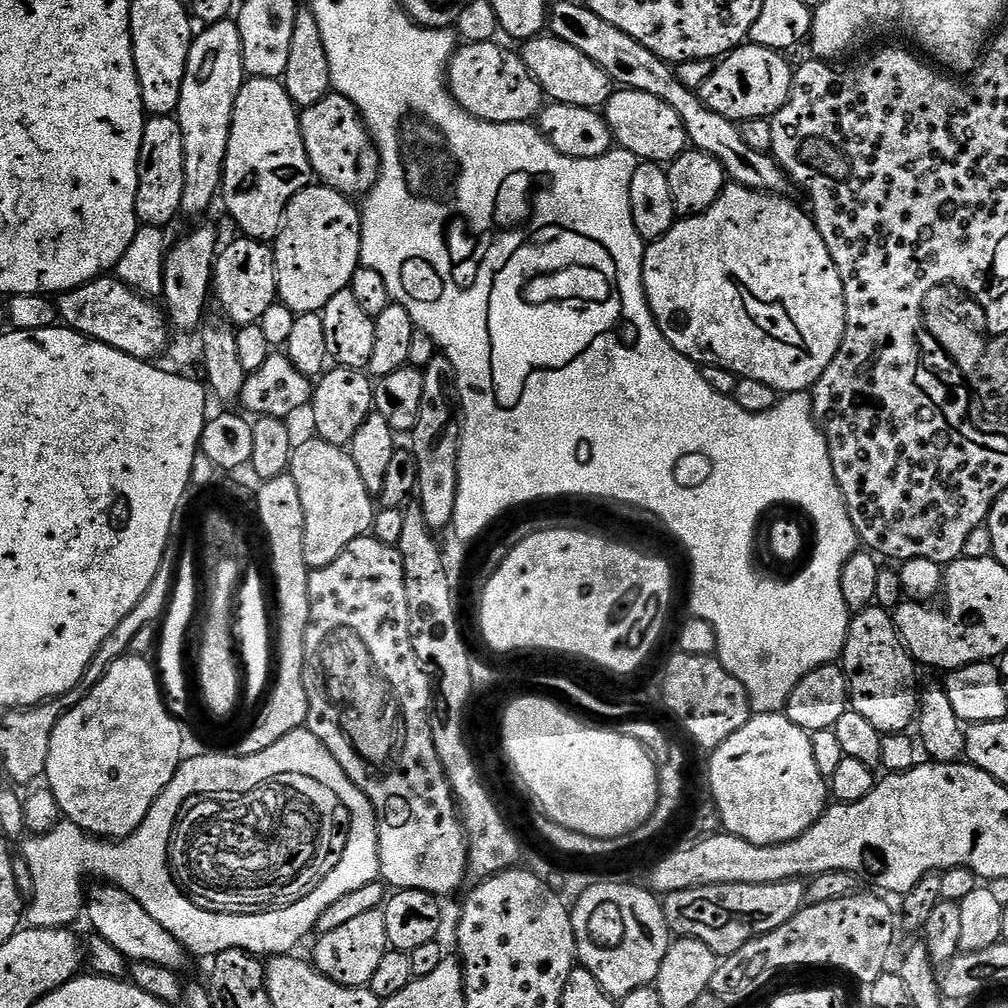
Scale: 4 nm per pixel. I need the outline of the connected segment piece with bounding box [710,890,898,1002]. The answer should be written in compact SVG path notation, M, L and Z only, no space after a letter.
M853 890L849 896L834 898L834 902L818 902L817 904L805 903L790 922L778 926L778 930L770 930L770 934L754 938L742 946L734 954L723 957L716 965L716 973L712 979L711 992L719 1000L748 1000L756 996L772 979L776 972L783 968L820 968L825 964L828 968L837 968L840 972L849 972L856 980L861 980L865 986L871 986L880 975L889 967L888 955L892 952L892 939L896 936L898 916L892 913L892 908L887 904L883 895L872 892Z

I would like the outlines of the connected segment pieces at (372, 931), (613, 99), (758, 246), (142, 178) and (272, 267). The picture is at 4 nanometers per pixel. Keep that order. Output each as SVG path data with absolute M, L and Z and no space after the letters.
M380 910L361 914L359 918L338 926L338 930L323 933L319 939L316 949L310 955L311 963L322 974L326 974L326 978L351 988L367 986L370 978L374 978L374 973L378 971L382 958L390 951L386 938L386 918Z
M620 88L613 91L602 109L602 115L610 126L613 141L619 147L630 150L637 161L667 166L689 147L688 135L678 110L674 110L674 106L666 106L662 98L654 98L654 94Z
M735 182L725 183L718 199L702 214L685 216L677 219L672 229L661 240L651 241L644 249L644 293L648 299L650 310L670 346L678 350L689 360L698 365L719 364L720 367L736 373L737 377L766 382L777 394L791 394L794 392L808 392L822 378L826 366L834 362L838 350L844 341L846 330L846 306L844 305L844 287L842 278L834 266L834 258L830 258L830 250L826 250L826 242L822 242L822 234L818 234L816 223L811 215L804 212L796 204L784 200L783 195L757 192L754 188L747 188Z
M175 115L153 116L145 123L138 162L138 194L136 219L149 228L164 228L180 216L182 182L184 181L184 151L182 130Z
M239 238L233 244L228 244L219 249L216 266L212 274L212 287L214 289L214 300L220 303L219 311L227 319L237 326L255 324L270 310L270 306L277 303L278 293L276 290L276 253L263 240L250 240Z

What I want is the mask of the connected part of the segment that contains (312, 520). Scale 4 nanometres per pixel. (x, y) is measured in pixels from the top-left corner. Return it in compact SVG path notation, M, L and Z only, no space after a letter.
M319 438L311 439L301 444L299 441L293 447L290 465L290 474L298 485L298 495L302 497L302 550L306 553L309 569L330 566L354 538L369 535L374 515L373 493L366 490L366 482L362 482L362 474L358 474L358 466L354 466L351 451Z

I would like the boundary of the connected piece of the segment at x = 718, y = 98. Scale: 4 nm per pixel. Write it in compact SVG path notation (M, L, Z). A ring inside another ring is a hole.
M745 42L729 52L713 67L710 78L698 89L700 100L714 114L733 122L750 118L771 118L788 101L792 89L793 65L788 65L787 55Z

